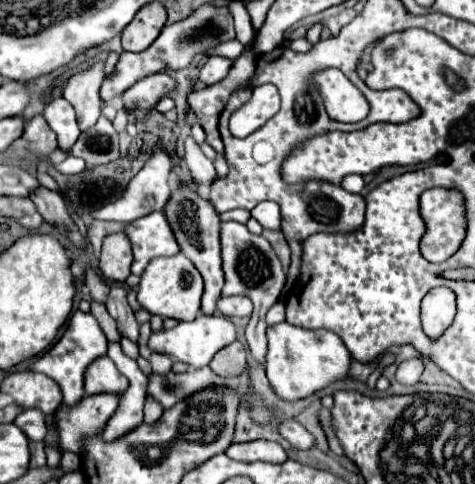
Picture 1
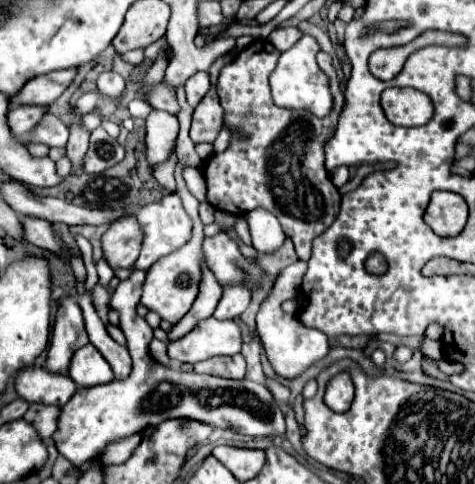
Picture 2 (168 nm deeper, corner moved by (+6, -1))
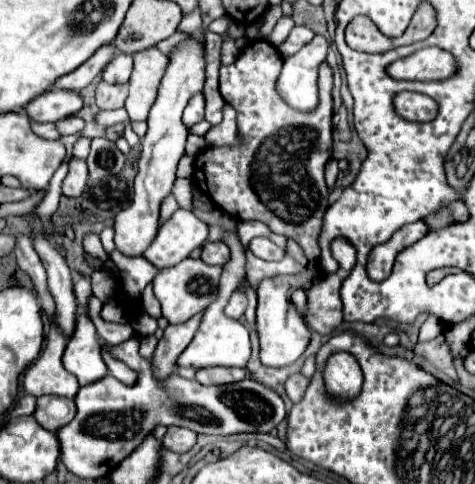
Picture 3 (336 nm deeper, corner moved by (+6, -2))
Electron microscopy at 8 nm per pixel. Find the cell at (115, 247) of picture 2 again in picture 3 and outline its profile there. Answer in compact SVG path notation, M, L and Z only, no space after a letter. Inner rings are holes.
M190 38L186 44L180 44L178 50L170 56L170 64L162 78L158 98L148 116L148 132L142 138L138 174L134 180L136 190L134 202L126 210L118 212L114 220L116 250L120 250L124 256L142 256L156 236L160 204L172 190L172 184L176 180L176 166L184 156L184 146L188 138L188 128L182 122L182 110L188 98L200 92L202 86L204 86L204 48L202 44L198 44L198 40Z

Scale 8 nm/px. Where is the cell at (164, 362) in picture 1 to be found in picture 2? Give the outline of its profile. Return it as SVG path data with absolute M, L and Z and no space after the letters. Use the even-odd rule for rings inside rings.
M154 339L154 341L150 343L150 355L152 355L156 361L160 361L162 365L170 365L170 357L168 357L168 353L166 353L166 341Z

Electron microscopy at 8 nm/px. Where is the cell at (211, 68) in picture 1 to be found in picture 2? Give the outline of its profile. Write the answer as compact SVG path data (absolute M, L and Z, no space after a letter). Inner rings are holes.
M196 73L186 81L186 101L190 107L196 107L200 103L200 99L206 95L208 87L210 87L210 79L208 73Z

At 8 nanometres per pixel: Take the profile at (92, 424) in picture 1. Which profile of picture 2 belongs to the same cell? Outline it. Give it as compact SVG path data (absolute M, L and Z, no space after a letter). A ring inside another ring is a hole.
M132 269L130 277L120 281L110 305L120 313L120 329L126 335L126 347L132 357L132 373L122 381L110 381L94 387L78 387L72 399L62 407L58 419L58 429L54 433L54 443L60 455L64 455L74 467L82 467L86 461L98 459L110 441L142 433L150 425L160 425L166 419L194 419L206 425L232 429L240 435L254 437L274 437L286 431L284 415L276 405L272 393L254 381L222 379L214 375L184 373L174 367L156 363L148 353L148 343L152 341L152 327L146 319L136 315L136 305L142 297L146 271Z

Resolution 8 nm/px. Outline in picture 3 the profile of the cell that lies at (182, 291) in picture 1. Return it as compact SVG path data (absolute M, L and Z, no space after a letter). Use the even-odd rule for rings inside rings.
M186 258L184 262L172 268L158 270L158 274L152 280L152 286L154 286L154 296L162 304L162 316L170 324L182 324L194 314L208 308L210 302L216 298L220 274L222 274L220 266L208 266L202 260L192 260L192 258Z

